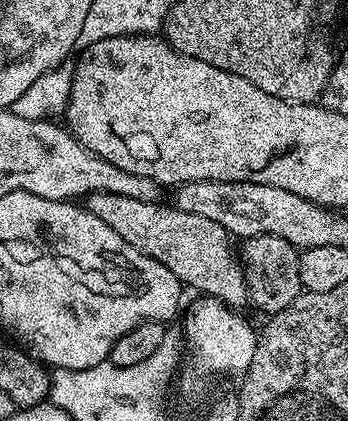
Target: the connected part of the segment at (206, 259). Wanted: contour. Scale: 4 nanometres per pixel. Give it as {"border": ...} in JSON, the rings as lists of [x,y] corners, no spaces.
{"border":[[[94,191],[86,197],[87,209],[90,213],[94,213],[94,217],[98,217],[98,221],[106,221],[106,225],[110,225],[110,229],[114,229],[114,233],[118,233],[122,241],[146,253],[146,257],[166,265],[166,269],[170,269],[170,273],[174,273],[174,277],[178,277],[178,281],[185,288],[193,287],[194,290],[200,291],[196,293],[201,296],[222,301],[233,309],[244,309],[244,306],[247,308],[250,303],[248,279],[244,275],[244,264],[237,248],[235,246],[232,248],[233,236],[229,235],[226,229],[222,229],[218,221],[209,221],[208,218],[197,217],[194,213],[182,213],[175,205],[163,207],[162,204],[160,201],[154,203],[134,201],[134,197],[122,197],[118,193],[101,191]]]}

